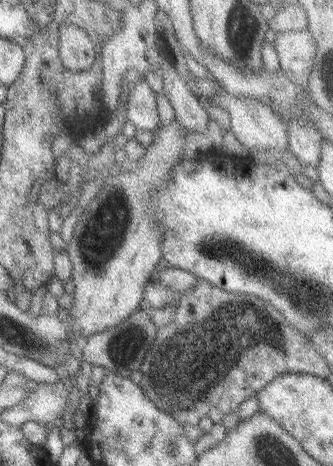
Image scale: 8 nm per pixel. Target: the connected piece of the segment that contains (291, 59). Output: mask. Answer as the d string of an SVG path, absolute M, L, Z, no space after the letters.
M308 29L277 32L273 44L282 74L300 88L307 88L317 54L314 38Z

